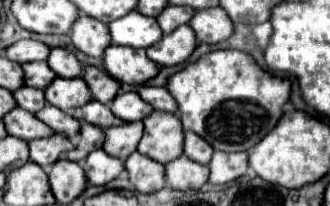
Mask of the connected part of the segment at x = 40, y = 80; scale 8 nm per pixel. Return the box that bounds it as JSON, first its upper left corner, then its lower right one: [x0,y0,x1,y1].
[21,62,57,90]

